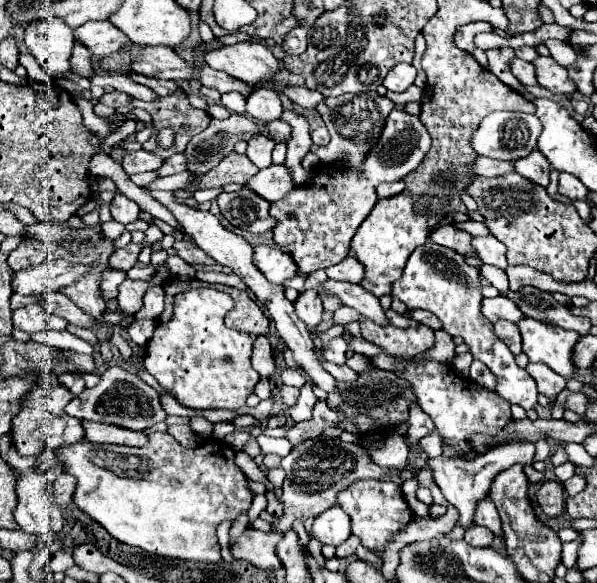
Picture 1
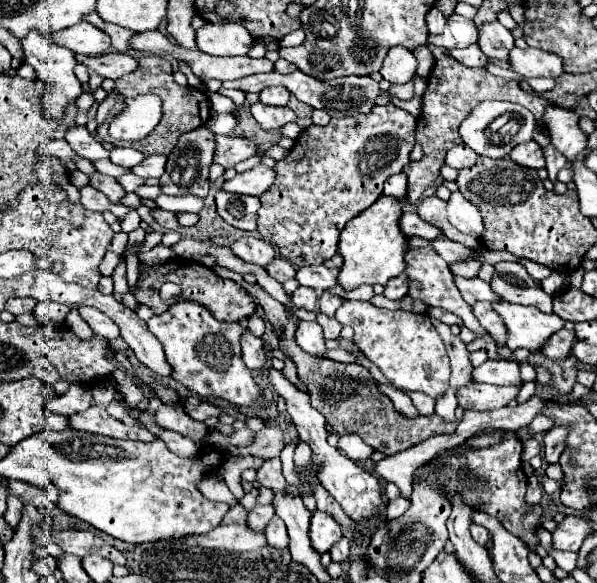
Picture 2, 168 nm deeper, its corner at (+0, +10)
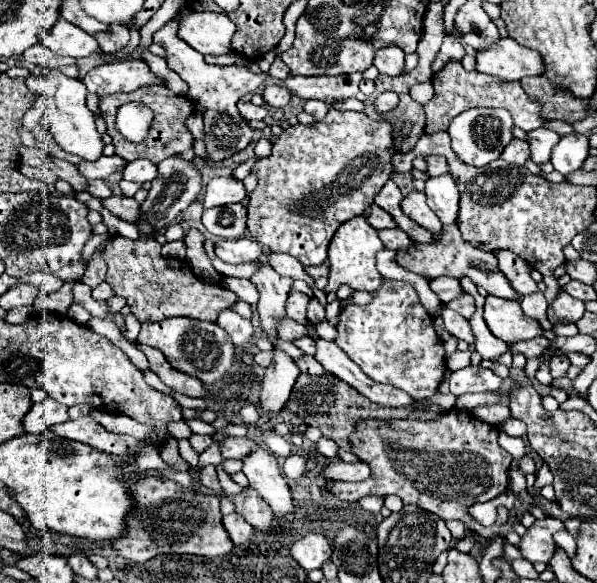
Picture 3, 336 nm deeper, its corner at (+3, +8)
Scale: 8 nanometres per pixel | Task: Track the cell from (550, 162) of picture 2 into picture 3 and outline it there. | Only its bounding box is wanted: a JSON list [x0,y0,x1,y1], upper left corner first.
[527,128,559,164]

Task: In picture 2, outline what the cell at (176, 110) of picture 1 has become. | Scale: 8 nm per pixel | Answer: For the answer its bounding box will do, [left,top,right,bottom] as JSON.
[98,56,210,156]

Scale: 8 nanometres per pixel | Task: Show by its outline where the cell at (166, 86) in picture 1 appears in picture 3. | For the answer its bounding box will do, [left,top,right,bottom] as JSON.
[23,44,75,68]

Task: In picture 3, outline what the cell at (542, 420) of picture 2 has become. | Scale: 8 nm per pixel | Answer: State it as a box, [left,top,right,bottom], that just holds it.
[499,430,525,460]

